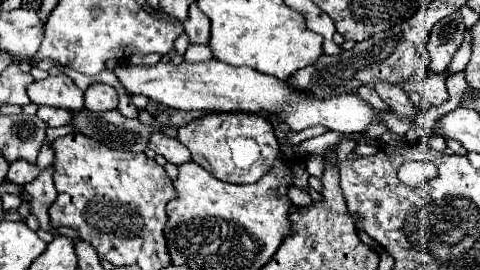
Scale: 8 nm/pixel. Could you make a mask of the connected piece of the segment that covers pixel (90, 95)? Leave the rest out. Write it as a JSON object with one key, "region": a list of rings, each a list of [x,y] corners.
{"region":[[[93,83],[85,91],[85,109],[89,111],[111,111],[117,109],[117,91],[105,83]]]}

